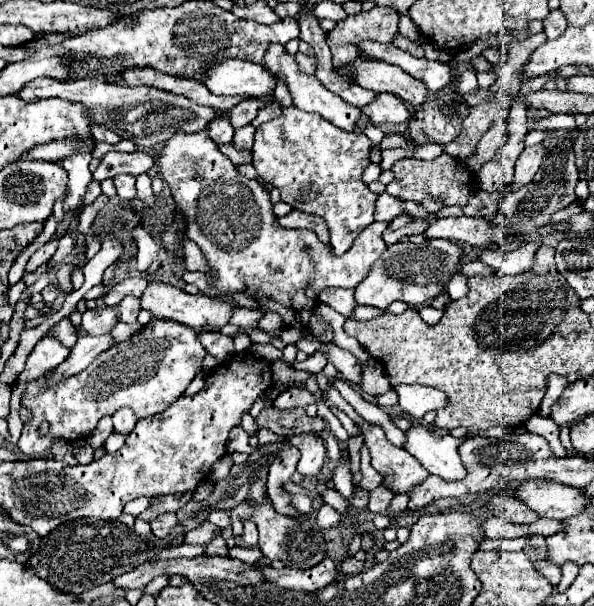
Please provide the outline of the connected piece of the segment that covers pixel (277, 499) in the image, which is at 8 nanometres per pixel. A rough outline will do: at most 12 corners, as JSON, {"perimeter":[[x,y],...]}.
{"perimeter":[[285,448],[269,468],[267,494],[279,512],[305,518],[291,506],[285,484],[295,474],[299,450]]}

